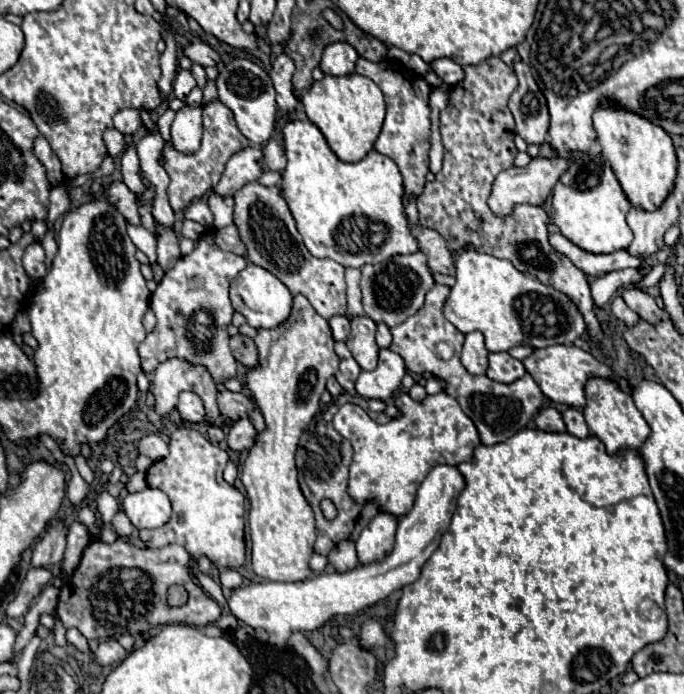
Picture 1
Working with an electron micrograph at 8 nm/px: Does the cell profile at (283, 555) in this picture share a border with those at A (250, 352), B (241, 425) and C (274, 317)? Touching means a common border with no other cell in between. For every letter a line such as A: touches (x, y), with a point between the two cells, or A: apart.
A: touches (257, 354)
B: touches (254, 442)
C: touches (282, 322)

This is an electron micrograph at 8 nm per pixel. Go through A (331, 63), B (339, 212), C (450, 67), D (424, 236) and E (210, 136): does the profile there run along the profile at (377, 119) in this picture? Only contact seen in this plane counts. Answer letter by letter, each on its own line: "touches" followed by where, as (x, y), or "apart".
A: touches (340, 75)
B: touches (332, 149)
C: apart
D: apart
E: apart

